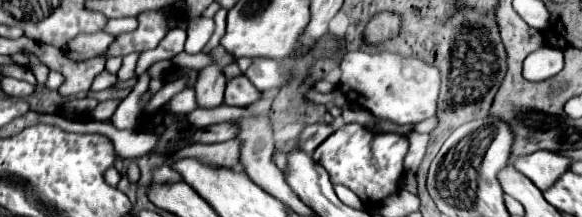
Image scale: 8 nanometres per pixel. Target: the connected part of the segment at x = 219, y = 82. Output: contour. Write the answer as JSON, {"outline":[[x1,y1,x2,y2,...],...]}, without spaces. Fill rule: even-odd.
{"outline":[[223,47,213,49,211,57,215,59,215,63,201,69,199,79,195,83,197,107,201,107,201,109,213,109,213,107,219,107,223,103,223,91,225,91,225,81,227,79,221,73,221,69,235,61,229,53,225,53]]}

